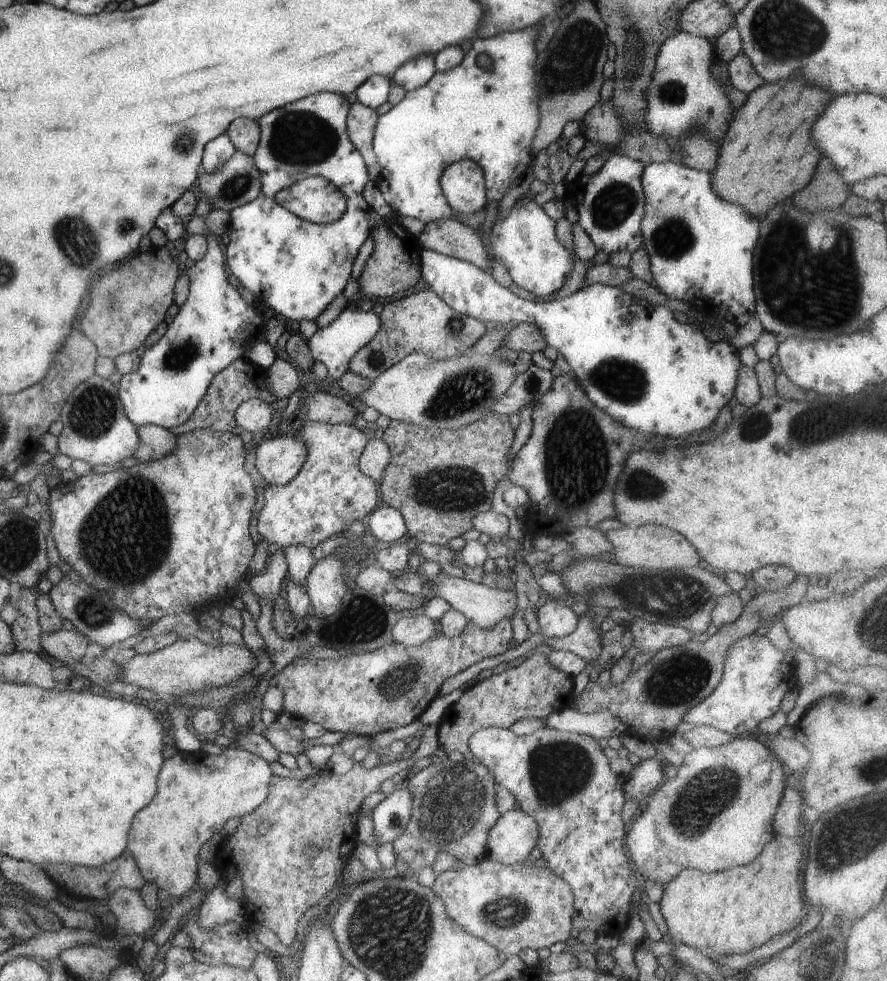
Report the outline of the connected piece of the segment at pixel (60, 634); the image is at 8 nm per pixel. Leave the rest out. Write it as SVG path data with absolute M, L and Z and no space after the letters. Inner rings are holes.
M60 629L41 636L43 649L55 664L78 663L86 654L89 638L78 630Z

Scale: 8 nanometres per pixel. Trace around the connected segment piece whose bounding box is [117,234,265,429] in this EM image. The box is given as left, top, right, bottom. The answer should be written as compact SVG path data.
M213 234L204 236L207 240L207 252L204 258L191 268L185 269L190 281L186 302L167 326L164 336L145 350L139 367L134 372L122 375L122 380L117 385L127 417L138 428L144 425L158 425L171 429L184 424L193 415L214 376L235 360L244 357L245 347L248 348L250 343L264 334L265 321L260 307L257 304L248 304L238 293L238 289L228 281L230 272L224 252L216 241L217 236Z

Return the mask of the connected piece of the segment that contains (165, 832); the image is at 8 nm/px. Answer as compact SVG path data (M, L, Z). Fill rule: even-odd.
M236 746L225 747L221 754L208 755L205 752L185 753L177 751L164 761L158 773L157 793L133 818L127 849L148 885L162 888L168 894L186 897L197 888L197 858L200 848L216 832L224 828L226 820L251 814L268 798L272 770L263 758Z

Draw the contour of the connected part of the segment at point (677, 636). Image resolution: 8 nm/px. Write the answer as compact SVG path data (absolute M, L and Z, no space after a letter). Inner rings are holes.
M643 618L633 619L628 628L633 634L633 641L624 656L630 660L642 653L653 656L661 650L686 644L697 636L685 628L653 623Z

